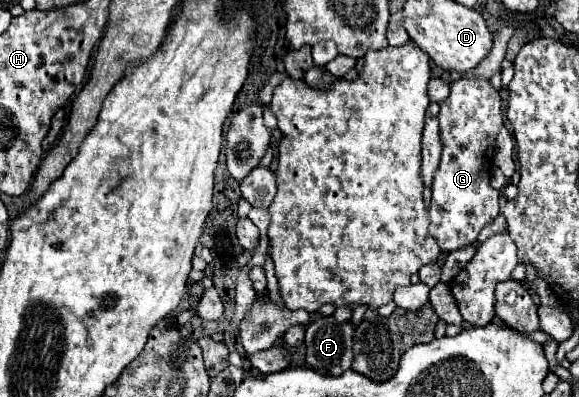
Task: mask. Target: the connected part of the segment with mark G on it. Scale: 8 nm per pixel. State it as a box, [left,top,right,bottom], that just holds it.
[429,78,503,252]

